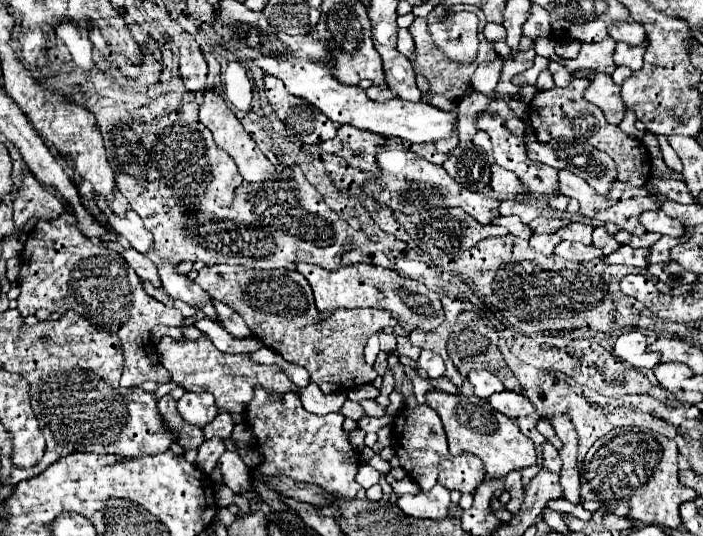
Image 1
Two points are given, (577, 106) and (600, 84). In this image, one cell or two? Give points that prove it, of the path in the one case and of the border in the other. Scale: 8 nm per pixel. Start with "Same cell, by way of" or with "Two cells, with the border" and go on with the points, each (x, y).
Two cells, with the border (577, 77), (587, 76), (589, 78), (589, 84), (584, 94), (585, 99), (601, 109), (609, 123), (619, 126)

